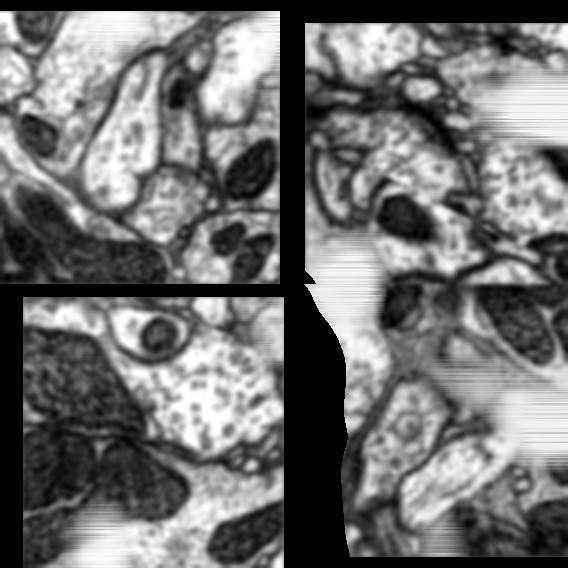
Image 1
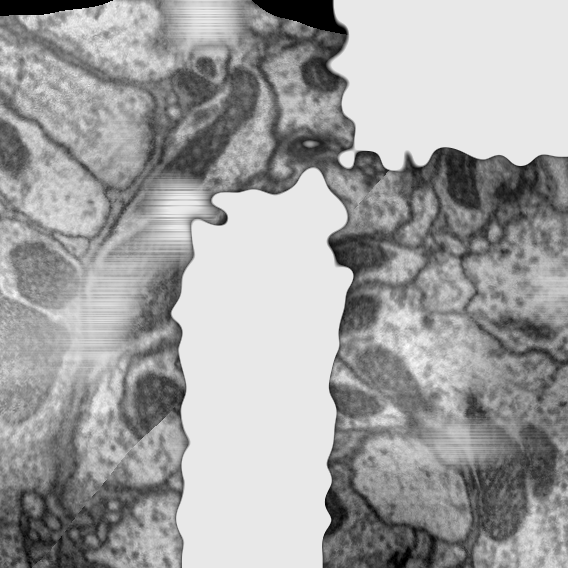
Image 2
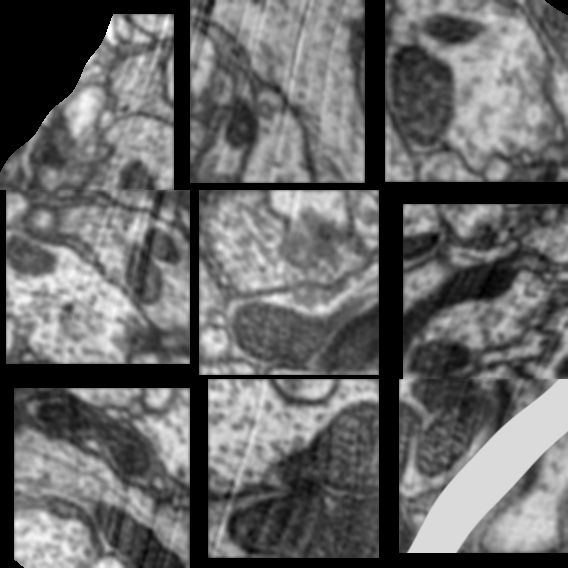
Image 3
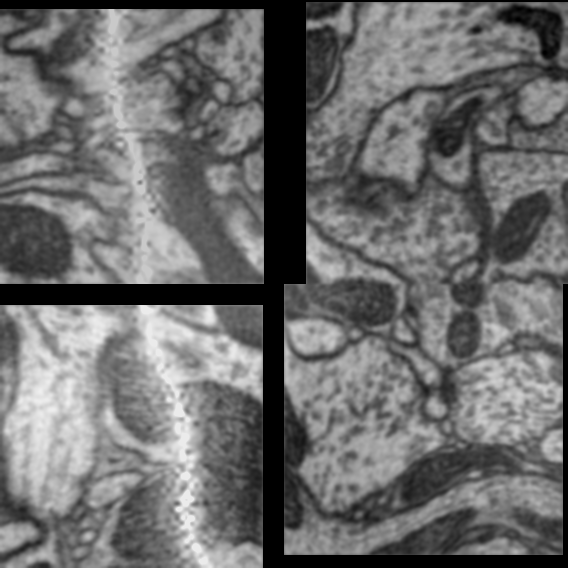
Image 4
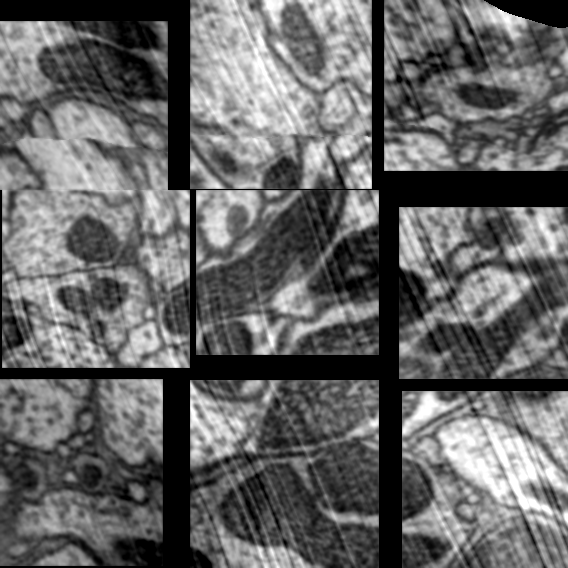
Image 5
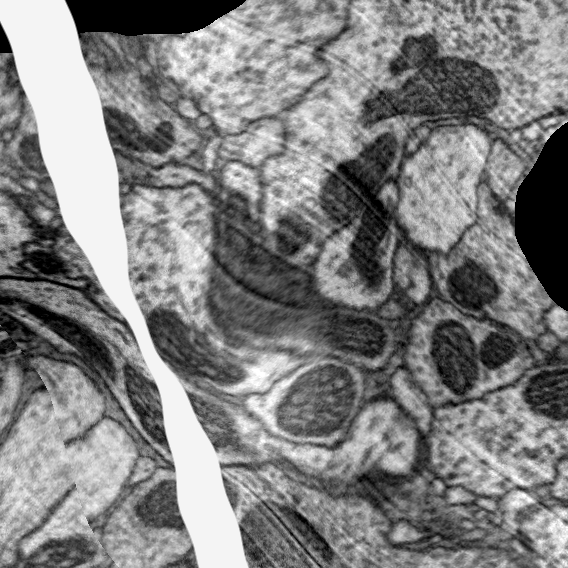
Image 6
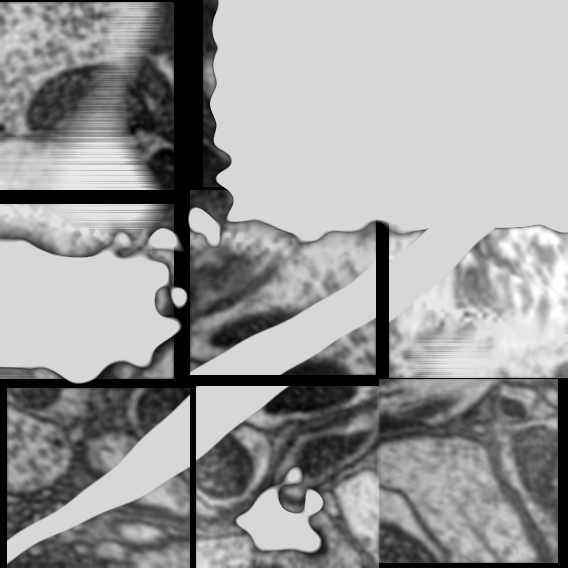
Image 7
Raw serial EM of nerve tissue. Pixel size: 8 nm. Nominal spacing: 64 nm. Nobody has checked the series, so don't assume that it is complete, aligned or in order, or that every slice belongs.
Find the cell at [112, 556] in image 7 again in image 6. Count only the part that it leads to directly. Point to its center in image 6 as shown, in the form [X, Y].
[404, 533]

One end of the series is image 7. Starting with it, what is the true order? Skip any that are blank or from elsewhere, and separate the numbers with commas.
7, 6, 2, 5, 1, 3, 4

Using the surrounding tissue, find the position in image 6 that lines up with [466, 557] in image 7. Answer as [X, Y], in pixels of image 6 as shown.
[9, 543]

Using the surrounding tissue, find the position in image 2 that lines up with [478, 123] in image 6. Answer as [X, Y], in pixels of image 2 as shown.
[472, 521]

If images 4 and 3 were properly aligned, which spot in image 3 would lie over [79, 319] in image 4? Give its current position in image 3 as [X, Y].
[520, 384]

